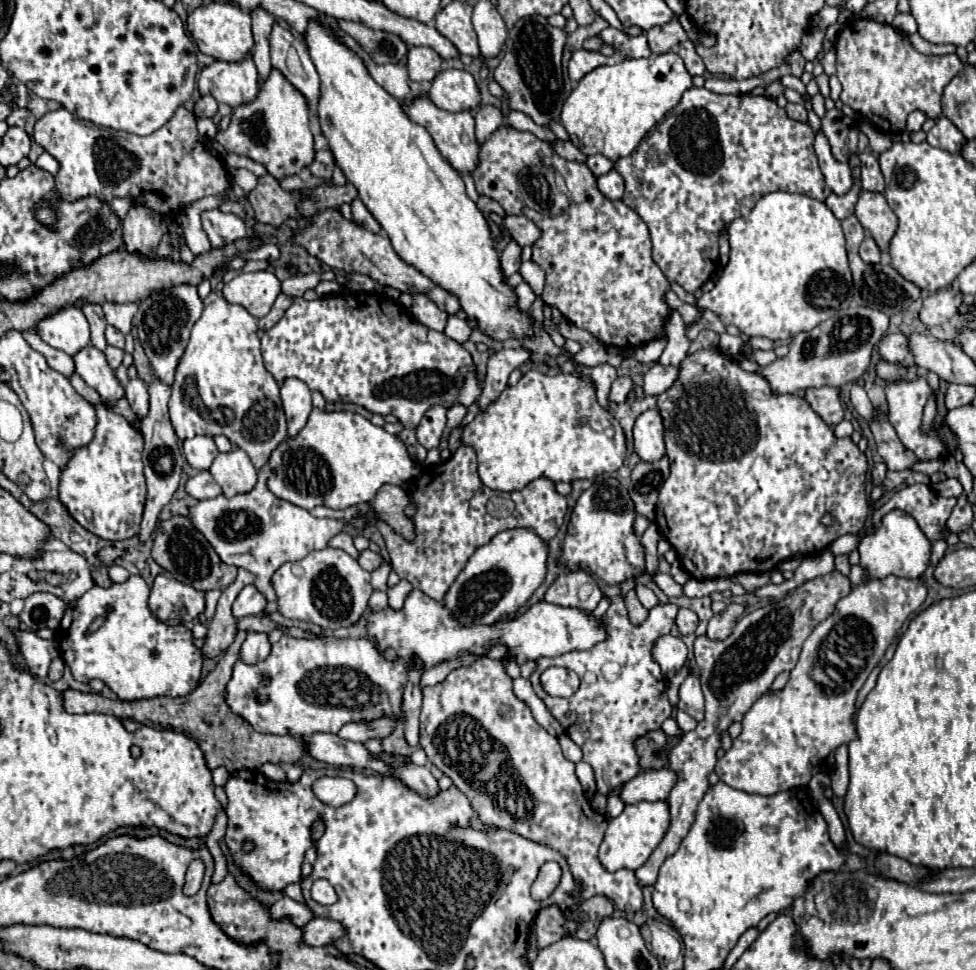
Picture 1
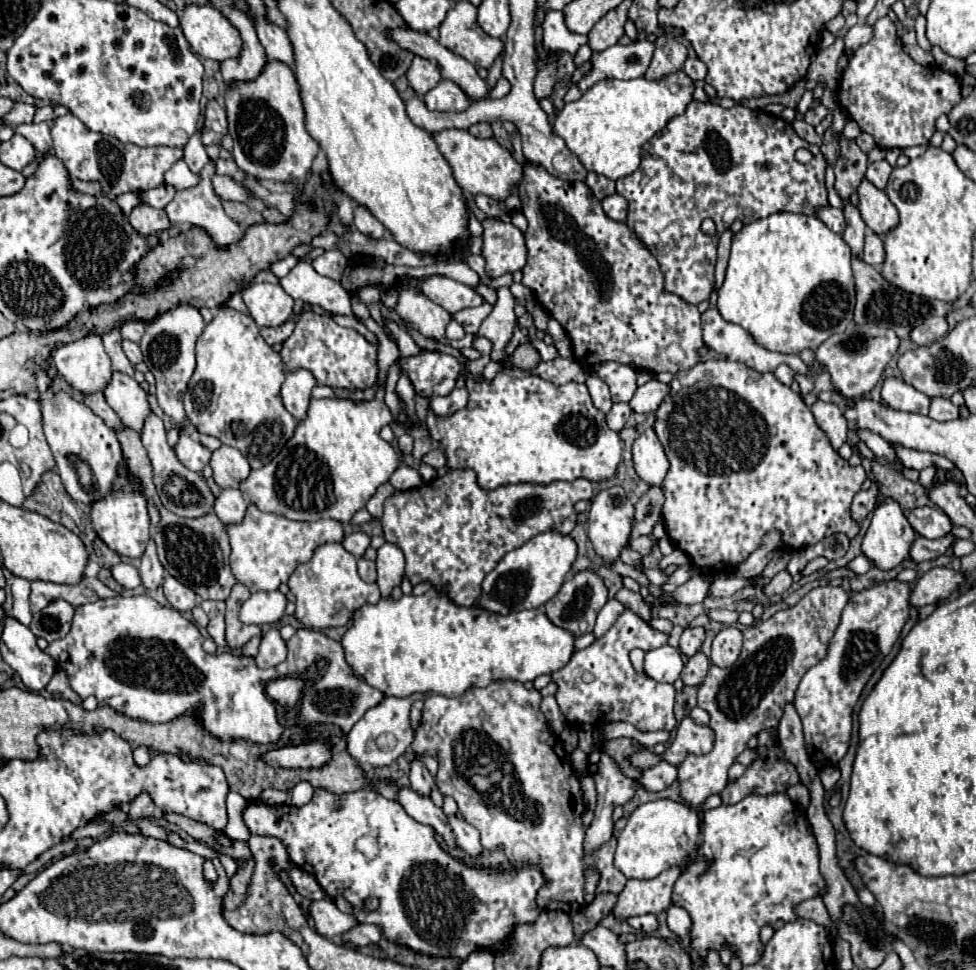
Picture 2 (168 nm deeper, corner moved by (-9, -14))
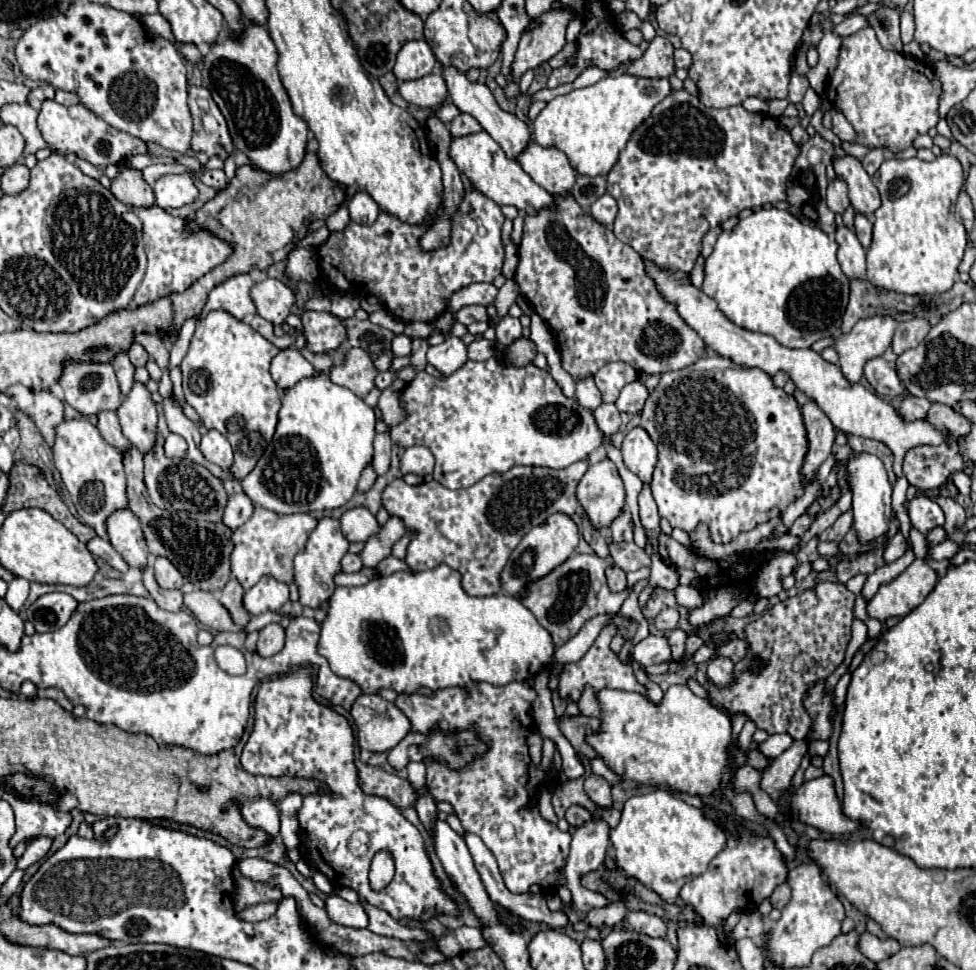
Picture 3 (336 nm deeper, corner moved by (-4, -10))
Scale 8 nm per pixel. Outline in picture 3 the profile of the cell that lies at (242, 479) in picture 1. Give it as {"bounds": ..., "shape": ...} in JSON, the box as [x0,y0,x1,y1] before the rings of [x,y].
{"bounds":[200,429,232,467],"shape":[[[210,429],[206,435],[202,435],[200,451],[208,461],[212,461],[220,467],[230,467],[232,465],[232,447],[224,439],[224,435],[216,429]]]}

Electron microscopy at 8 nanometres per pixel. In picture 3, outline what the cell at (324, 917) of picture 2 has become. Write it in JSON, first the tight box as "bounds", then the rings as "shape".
{"bounds":[326,895,368,929],"shape":[[[332,895],[330,899],[326,899],[326,911],[330,915],[332,921],[346,925],[346,927],[354,927],[354,929],[366,929],[368,927],[368,913],[364,911],[362,903],[348,903],[338,895]]]}

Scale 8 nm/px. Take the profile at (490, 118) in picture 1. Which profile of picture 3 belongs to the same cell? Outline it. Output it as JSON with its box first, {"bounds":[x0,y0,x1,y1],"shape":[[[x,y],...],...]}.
{"bounds":[450,113,482,137],"shape":[[[460,113],[452,123],[450,123],[450,133],[452,137],[464,137],[470,133],[478,133],[482,129],[482,125],[468,113]]]}

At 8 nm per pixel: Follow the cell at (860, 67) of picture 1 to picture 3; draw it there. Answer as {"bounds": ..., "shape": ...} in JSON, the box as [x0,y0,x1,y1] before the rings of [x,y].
{"bounds":[828,27,942,153],"shape":[[[864,27],[842,41],[838,53],[838,65],[828,83],[828,101],[834,103],[844,113],[844,117],[852,123],[856,131],[856,143],[866,147],[886,147],[892,153],[908,149],[918,135],[924,135],[928,133],[928,129],[936,127],[940,119],[938,115],[940,93],[942,93],[942,85],[930,65],[922,65],[918,61],[906,59],[902,53],[884,51],[876,35],[872,35],[870,27]]]}

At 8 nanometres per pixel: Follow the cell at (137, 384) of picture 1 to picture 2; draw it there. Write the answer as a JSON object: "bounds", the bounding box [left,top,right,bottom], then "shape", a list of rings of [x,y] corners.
{"bounds":[141,411,213,517],"shape":[[[151,411],[143,423],[143,431],[141,431],[141,439],[143,445],[149,453],[149,459],[153,463],[153,473],[155,473],[155,485],[157,485],[157,493],[161,495],[161,503],[165,503],[165,507],[169,511],[173,511],[175,515],[181,517],[203,517],[205,513],[213,511],[213,493],[209,491],[207,483],[203,481],[203,475],[189,471],[187,467],[183,467],[179,463],[179,459],[175,457],[173,449],[167,445],[167,435],[165,435],[165,427],[163,421]]]}

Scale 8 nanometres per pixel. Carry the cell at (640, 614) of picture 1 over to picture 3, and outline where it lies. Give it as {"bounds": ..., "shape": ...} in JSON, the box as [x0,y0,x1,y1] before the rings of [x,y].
{"bounds":[606,565,626,593],"shape":[[[610,565],[606,569],[606,577],[608,577],[608,587],[610,587],[612,593],[618,593],[618,591],[626,589],[626,573],[620,567]]]}

